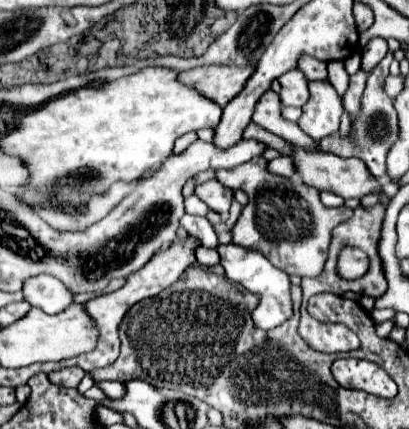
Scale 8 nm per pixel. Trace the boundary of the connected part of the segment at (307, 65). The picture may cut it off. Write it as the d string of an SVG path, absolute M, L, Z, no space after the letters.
M302 57L302 61L298 61L298 69L310 79L310 81L322 81L322 79L328 79L328 73L326 73L326 61L318 61L316 57Z

